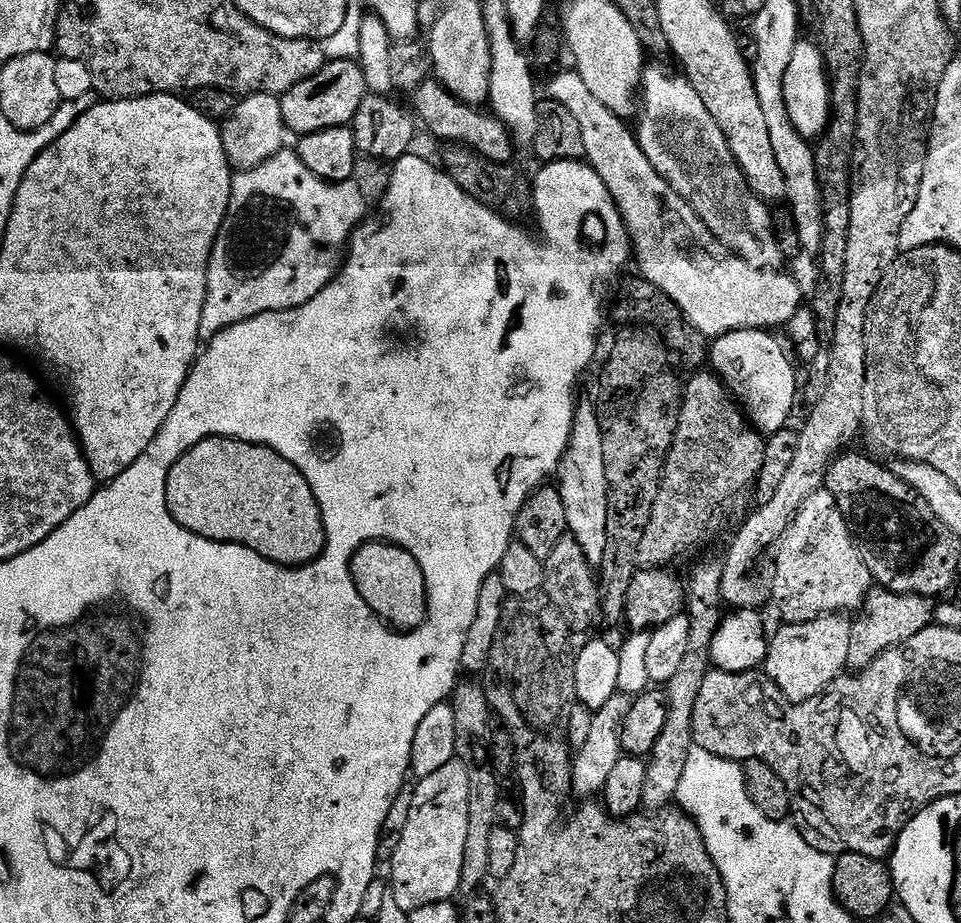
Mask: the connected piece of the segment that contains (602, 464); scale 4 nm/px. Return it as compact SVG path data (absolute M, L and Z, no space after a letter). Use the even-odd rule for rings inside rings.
M581 399L576 406L576 417L572 423L572 436L564 451L558 473L558 487L562 494L562 503L566 506L566 522L570 535L576 539L582 552L594 565L602 562L602 554L606 554L606 510L608 509L608 491L606 490L606 462L602 459L602 430L598 422L595 403L590 399Z

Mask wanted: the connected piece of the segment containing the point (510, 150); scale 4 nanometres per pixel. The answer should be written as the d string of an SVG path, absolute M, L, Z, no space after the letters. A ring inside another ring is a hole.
M430 78L422 82L422 86L418 86L418 90L411 97L410 104L417 121L423 127L425 124L440 142L467 144L478 154L499 164L509 163L513 159L511 156L518 152L517 145L508 133L508 127L501 120L496 119L491 111L481 110L479 107L464 103L457 96L451 96L435 78Z

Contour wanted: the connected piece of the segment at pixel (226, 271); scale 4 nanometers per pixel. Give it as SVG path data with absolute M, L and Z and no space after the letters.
M281 150L278 154L274 154L274 158L262 162L262 166L254 166L245 172L237 171L232 178L228 213L218 230L218 238L214 242L208 263L208 289L206 290L206 302L202 306L202 323L199 326L201 341L207 342L214 339L222 329L228 329L238 322L246 322L246 318L254 318L258 314L267 312L290 310L310 302L310 298L314 298L314 294L322 291L340 271L352 234L366 219L364 208L366 209L366 202L362 198L362 190L358 190L358 186L354 182L330 184L328 181L318 178L313 172L306 170L306 166L302 166L302 162L294 150Z

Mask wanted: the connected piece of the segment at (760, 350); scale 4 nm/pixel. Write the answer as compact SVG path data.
M738 328L715 337L710 344L710 368L742 405L751 425L761 434L789 427L796 408L796 372L773 333L759 328Z

